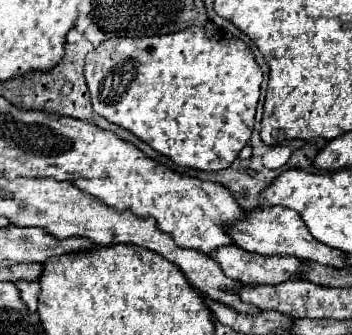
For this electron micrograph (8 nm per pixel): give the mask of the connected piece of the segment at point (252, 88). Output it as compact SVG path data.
M208 22L204 28L186 28L162 36L112 36L86 56L84 78L96 114L130 130L142 142L150 144L156 152L168 156L176 164L212 172L228 168L252 136L262 70L244 40Z

